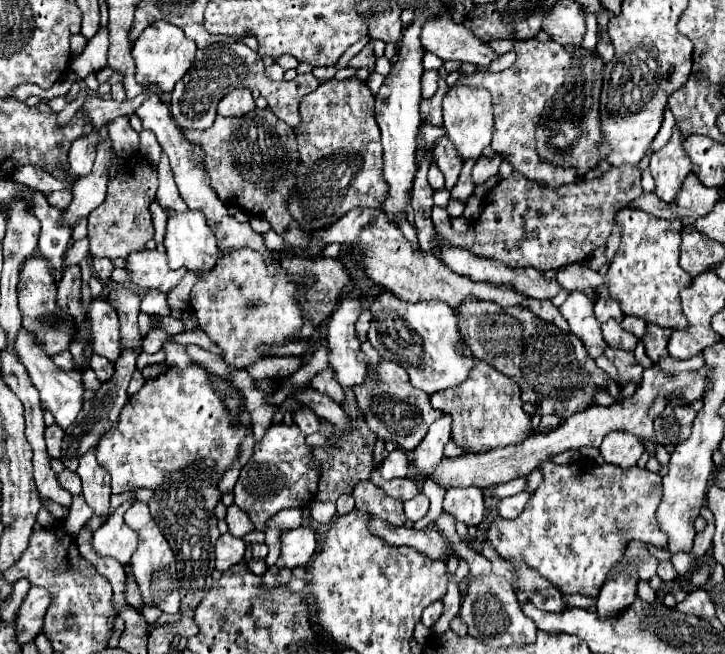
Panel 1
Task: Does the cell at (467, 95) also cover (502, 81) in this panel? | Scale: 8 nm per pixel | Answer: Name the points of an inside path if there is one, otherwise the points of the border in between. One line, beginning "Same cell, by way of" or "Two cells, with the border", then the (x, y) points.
Two cells, with the border (458, 83), (466, 84), (469, 86), (486, 88), (491, 93), (492, 107), (494, 110), (494, 135), (492, 135), (490, 146)

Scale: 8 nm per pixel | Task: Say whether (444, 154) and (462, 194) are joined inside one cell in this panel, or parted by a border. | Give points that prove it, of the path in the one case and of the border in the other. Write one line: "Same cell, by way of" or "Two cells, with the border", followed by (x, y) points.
Two cells, with the border (450, 191), (455, 187), (455, 184), (459, 179), (464, 161)

